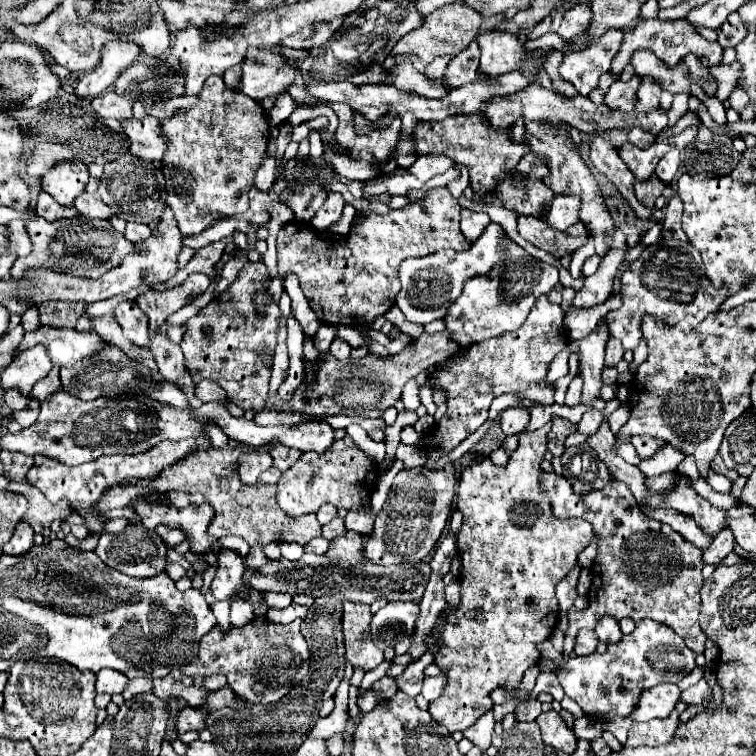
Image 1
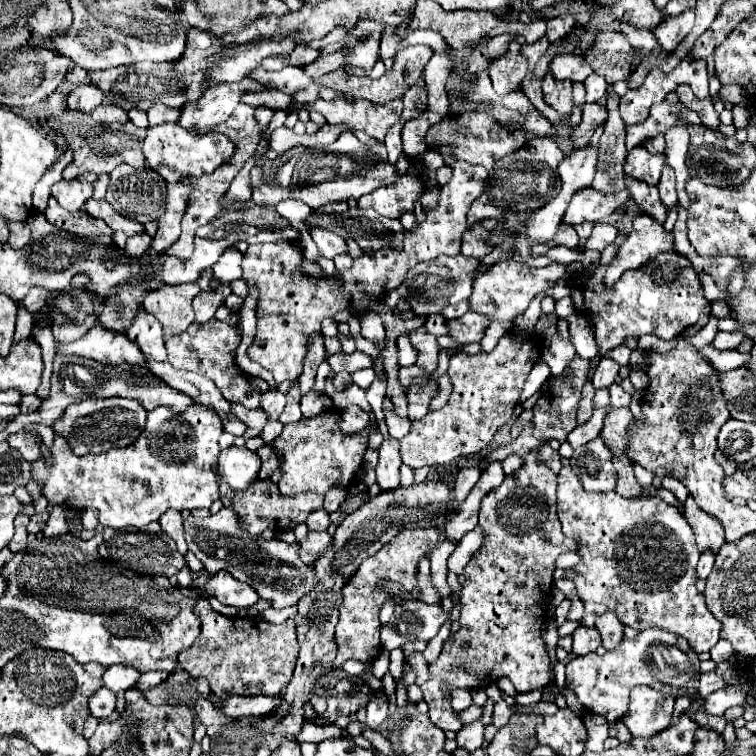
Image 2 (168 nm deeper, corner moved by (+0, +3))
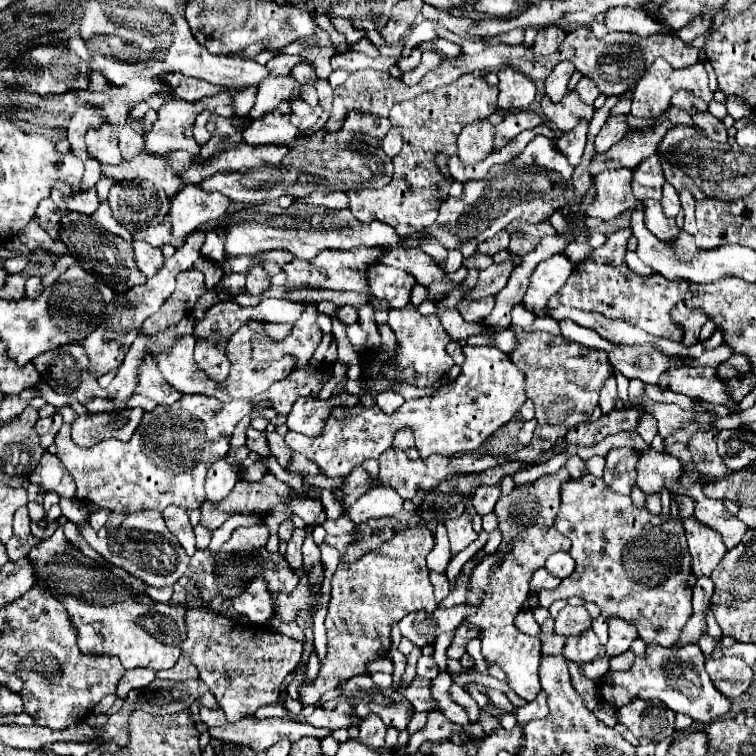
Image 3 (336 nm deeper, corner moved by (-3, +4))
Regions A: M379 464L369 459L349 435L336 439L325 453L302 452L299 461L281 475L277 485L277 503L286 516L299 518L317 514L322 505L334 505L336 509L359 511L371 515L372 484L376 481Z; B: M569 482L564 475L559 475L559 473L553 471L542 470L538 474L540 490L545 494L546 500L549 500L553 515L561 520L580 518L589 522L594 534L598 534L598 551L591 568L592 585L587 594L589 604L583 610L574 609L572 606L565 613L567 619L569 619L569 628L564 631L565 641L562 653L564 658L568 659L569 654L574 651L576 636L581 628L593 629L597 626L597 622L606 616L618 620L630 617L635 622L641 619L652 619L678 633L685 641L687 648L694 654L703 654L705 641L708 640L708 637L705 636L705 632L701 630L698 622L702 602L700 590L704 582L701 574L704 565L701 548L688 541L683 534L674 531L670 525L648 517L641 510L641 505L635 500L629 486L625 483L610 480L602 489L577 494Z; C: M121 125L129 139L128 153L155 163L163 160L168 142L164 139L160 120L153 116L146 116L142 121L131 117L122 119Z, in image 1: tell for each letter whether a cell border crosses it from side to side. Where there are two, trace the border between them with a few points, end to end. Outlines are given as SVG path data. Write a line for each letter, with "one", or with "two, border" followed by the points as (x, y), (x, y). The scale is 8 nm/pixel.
A: one
B: one
C: one

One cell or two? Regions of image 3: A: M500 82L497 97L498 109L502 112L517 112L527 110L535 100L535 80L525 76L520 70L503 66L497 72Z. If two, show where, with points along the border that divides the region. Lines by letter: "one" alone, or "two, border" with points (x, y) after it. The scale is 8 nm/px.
A: one

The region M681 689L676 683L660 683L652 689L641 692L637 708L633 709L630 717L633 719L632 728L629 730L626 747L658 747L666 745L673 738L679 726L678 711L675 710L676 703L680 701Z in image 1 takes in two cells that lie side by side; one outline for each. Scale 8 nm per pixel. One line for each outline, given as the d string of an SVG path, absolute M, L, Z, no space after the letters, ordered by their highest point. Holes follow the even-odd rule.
M660 683L652 689L645 689L630 717L637 722L668 717L680 701L680 694L681 689L676 683Z
M673 710L668 717L651 720L647 722L637 722L633 720L632 728L629 730L626 747L658 747L666 745L673 738L679 726L678 711Z

